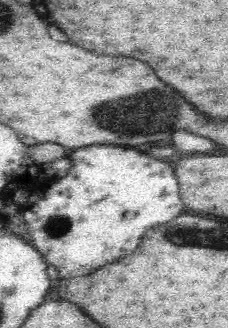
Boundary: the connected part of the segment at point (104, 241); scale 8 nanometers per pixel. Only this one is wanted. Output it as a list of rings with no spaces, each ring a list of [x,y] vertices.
[[[90,145],[90,147],[82,147],[82,149],[76,149],[70,158],[74,157],[74,165],[72,169],[68,171],[68,175],[64,177],[54,177],[46,181],[44,187],[36,189],[34,195],[31,195],[29,201],[24,207],[22,207],[22,214],[24,215],[25,227],[27,233],[32,237],[32,244],[36,250],[43,256],[47,263],[56,265],[58,269],[58,277],[60,279],[68,279],[68,277],[78,277],[78,275],[86,275],[90,271],[96,271],[100,265],[106,265],[110,263],[108,259],[122,259],[130,253],[136,251],[136,247],[140,245],[146,229],[154,227],[154,225],[160,225],[160,223],[168,223],[170,219],[178,217],[182,211],[184,211],[184,201],[182,201],[182,195],[180,195],[180,183],[176,179],[176,171],[172,165],[164,163],[164,161],[156,161],[144,153],[140,153],[138,149],[134,147],[122,147],[122,145]]]

